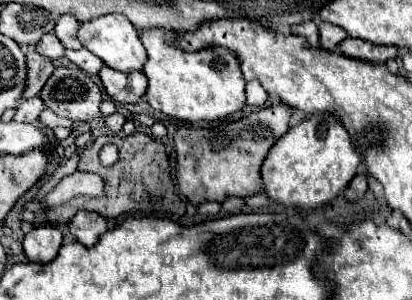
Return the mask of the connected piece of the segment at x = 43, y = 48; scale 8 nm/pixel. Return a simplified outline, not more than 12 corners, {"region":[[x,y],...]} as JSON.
{"region":[[53,32],[45,34],[35,46],[39,54],[57,60],[63,58],[61,42]]}

